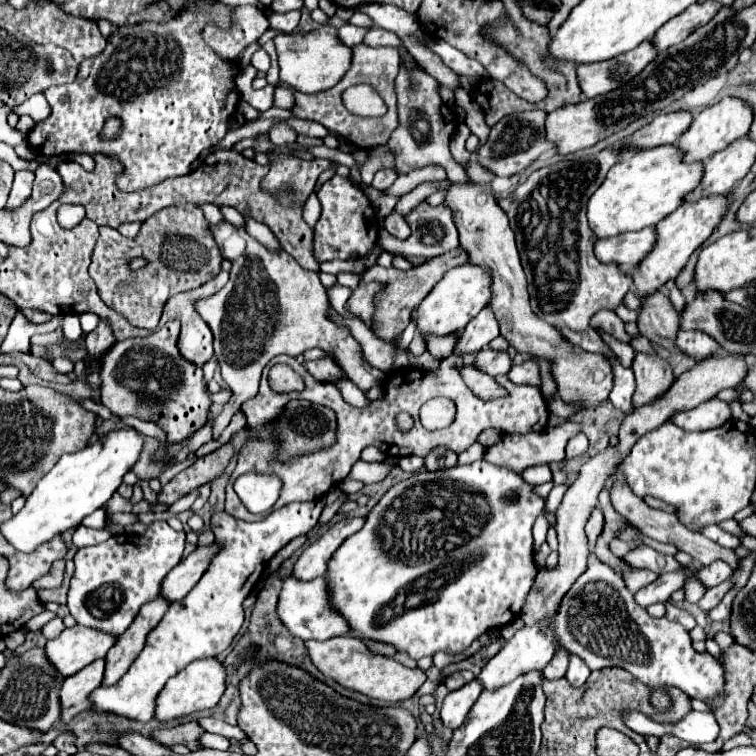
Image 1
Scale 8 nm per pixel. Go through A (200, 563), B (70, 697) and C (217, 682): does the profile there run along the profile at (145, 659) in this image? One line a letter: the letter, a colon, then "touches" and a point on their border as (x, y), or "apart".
A: touches (200, 577)
B: touches (89, 694)
C: touches (173, 676)

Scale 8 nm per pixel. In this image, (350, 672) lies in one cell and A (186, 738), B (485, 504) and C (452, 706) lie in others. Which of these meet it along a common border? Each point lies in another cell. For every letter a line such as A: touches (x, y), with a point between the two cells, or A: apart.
A: apart
B: touches (357, 637)
C: apart

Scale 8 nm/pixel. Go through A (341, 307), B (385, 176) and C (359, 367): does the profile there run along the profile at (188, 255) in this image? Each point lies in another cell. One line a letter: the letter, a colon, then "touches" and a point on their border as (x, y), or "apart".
A: apart
B: apart
C: touches (215, 240)

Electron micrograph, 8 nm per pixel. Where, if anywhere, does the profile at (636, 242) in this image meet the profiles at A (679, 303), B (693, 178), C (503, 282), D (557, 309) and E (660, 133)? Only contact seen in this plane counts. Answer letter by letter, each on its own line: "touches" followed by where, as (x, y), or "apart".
A: apart
B: touches (626, 232)
C: apart
D: touches (607, 262)
E: apart

